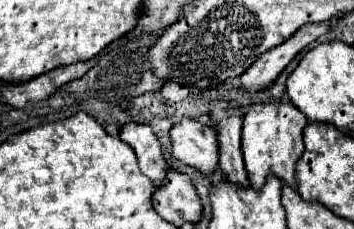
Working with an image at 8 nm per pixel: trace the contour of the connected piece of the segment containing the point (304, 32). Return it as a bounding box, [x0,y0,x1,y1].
[239,19,333,91]

